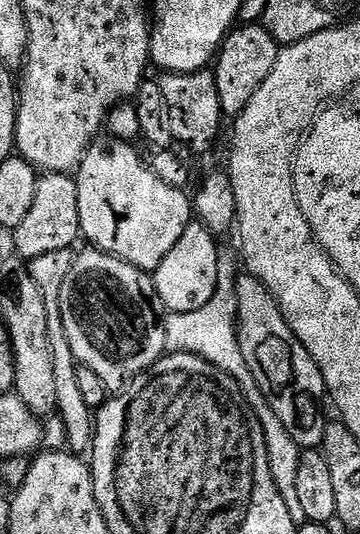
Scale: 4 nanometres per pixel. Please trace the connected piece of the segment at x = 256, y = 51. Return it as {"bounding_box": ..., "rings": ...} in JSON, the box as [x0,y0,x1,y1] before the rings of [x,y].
{"bounding_box":[214,26,280,117],"rings":[[[263,26],[244,27],[241,31],[236,29],[229,34],[218,52],[218,62],[214,67],[217,97],[225,116],[235,117],[244,112],[256,90],[270,77],[280,52],[276,40]]]}

